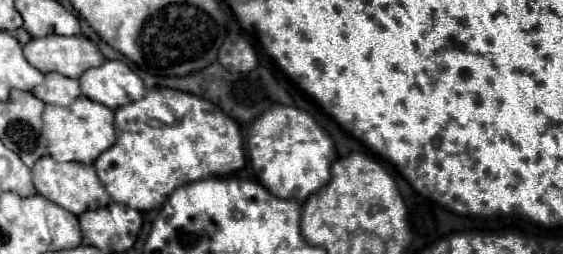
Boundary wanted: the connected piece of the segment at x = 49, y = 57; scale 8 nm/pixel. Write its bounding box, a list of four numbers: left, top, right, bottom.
[23,33,105,77]

